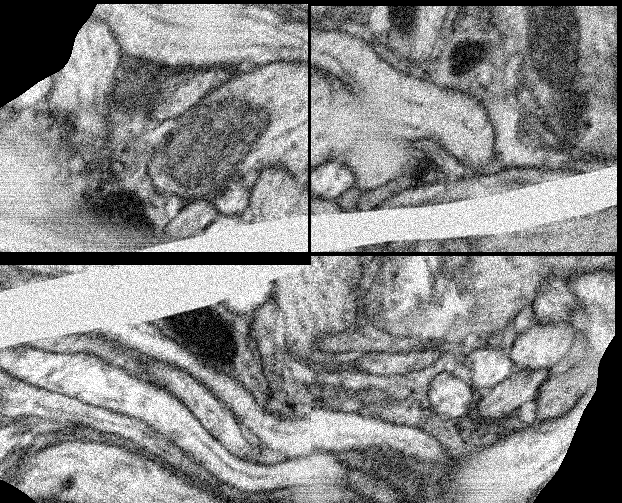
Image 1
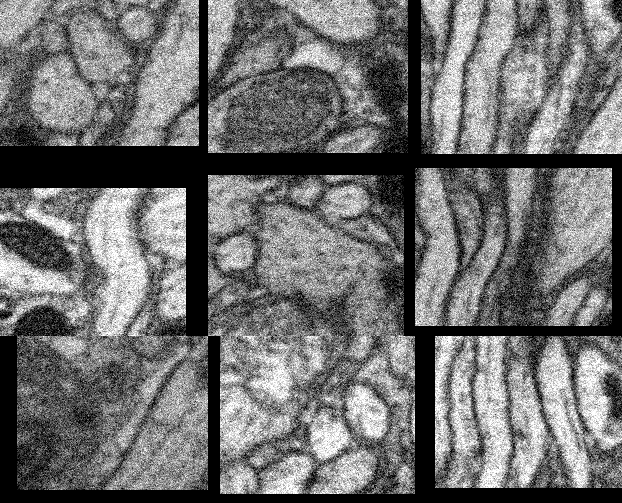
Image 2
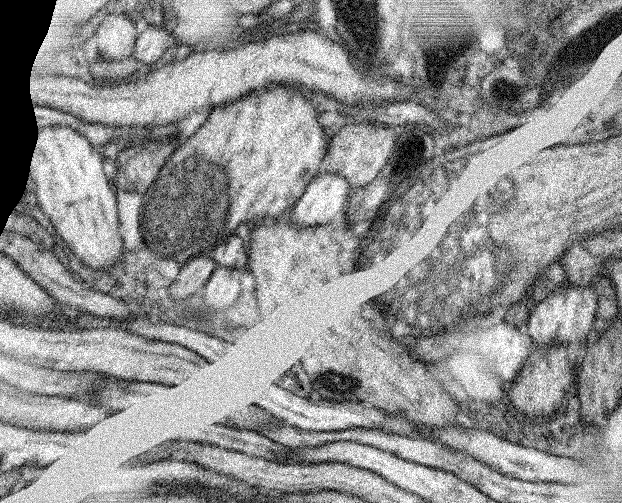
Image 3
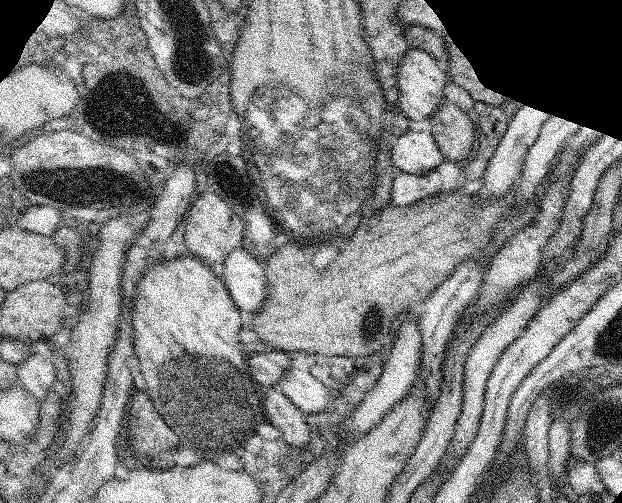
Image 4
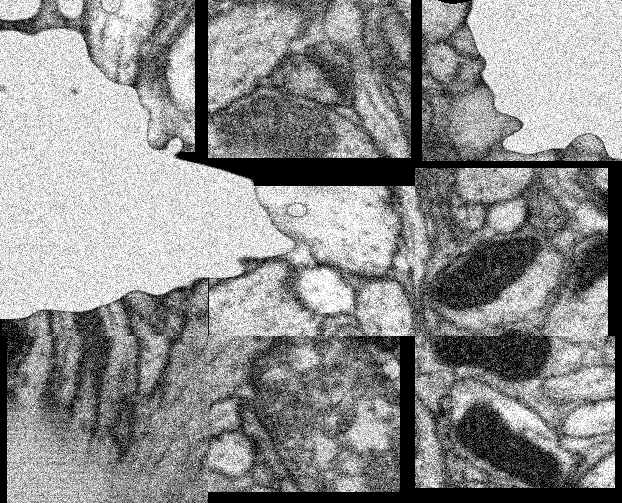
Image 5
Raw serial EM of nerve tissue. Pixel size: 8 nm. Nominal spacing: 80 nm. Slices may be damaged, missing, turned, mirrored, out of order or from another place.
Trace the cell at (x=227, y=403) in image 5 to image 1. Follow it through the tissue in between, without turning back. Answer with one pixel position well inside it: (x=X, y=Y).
(x=451, y=396)

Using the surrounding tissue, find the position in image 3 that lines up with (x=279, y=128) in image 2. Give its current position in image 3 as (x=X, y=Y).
(x=206, y=204)

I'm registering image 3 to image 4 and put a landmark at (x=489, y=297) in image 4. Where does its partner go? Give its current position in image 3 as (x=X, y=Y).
(x=404, y=476)

